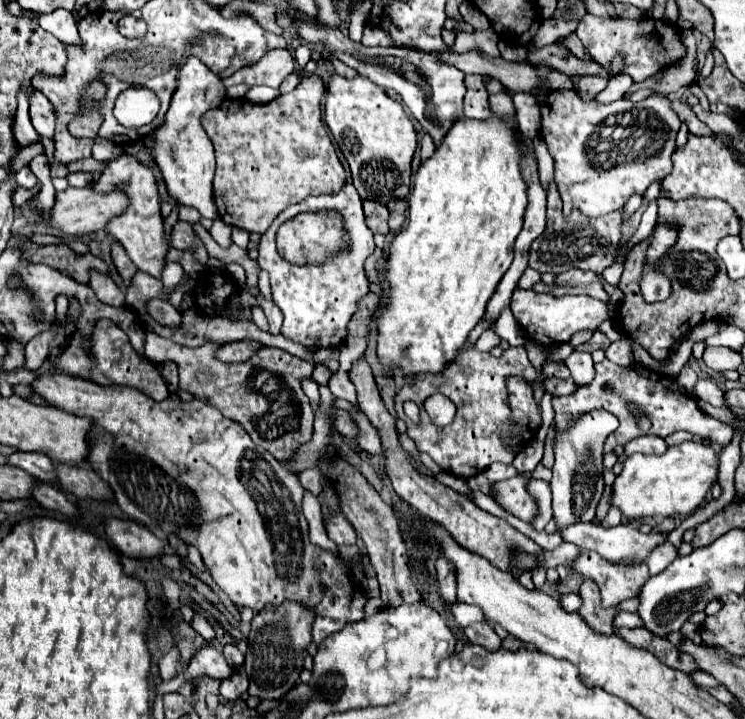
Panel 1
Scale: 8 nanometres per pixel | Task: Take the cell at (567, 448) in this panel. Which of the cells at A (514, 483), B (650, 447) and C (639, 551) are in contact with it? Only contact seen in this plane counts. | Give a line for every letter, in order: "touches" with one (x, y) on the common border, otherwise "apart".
A: apart
B: apart
C: touches (576, 523)

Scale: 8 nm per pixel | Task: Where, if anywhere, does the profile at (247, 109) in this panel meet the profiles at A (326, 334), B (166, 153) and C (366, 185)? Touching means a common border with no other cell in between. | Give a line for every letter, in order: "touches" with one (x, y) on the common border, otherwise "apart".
A: touches (300, 201)
B: touches (213, 153)
C: touches (322, 114)

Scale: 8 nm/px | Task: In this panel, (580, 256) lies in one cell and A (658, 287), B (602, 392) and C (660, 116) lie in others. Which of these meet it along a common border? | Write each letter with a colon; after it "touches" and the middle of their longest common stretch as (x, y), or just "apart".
A: apart
B: apart
C: touches (577, 210)

